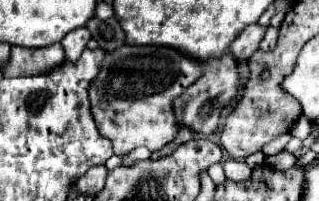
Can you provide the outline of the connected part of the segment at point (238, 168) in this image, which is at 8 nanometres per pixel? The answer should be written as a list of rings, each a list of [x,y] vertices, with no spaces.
[[[227,160],[227,162],[223,164],[223,168],[225,168],[227,180],[245,182],[245,180],[251,176],[251,168],[249,168],[245,162],[239,162],[239,160]]]

